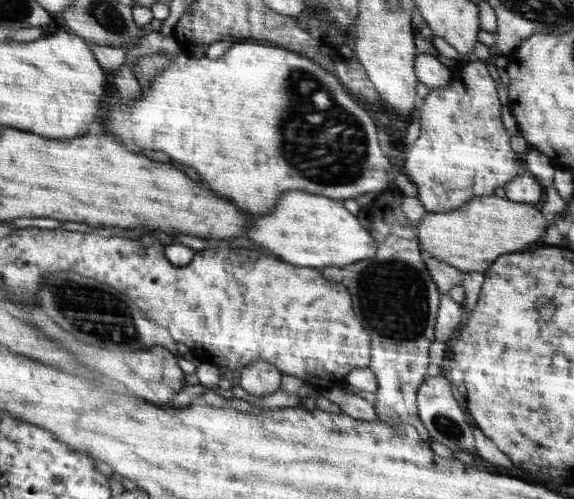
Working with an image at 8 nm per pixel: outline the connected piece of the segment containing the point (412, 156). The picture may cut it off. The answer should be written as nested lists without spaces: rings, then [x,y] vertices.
[[[469,59],[460,62],[453,70],[450,84],[437,89],[430,88],[420,110],[420,135],[405,152],[405,167],[401,170],[416,183],[419,201],[427,212],[449,213],[461,209],[472,197],[491,195],[497,187],[503,187],[519,173],[517,154],[511,149],[510,136],[501,123],[501,105],[497,95],[497,83],[489,75],[483,61]]]

